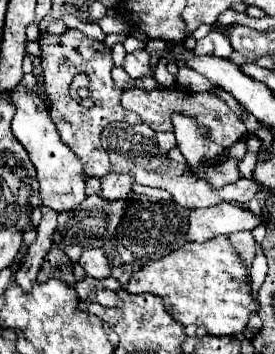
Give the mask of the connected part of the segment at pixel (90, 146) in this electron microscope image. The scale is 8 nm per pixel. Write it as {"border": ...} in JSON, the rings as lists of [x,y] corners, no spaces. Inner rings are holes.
{"border":[[[66,30],[64,34],[50,34],[42,32],[38,38],[40,50],[42,50],[42,72],[44,72],[44,96],[48,102],[48,110],[52,116],[52,122],[56,124],[60,138],[64,144],[68,144],[74,154],[82,160],[86,176],[102,178],[112,170],[108,152],[102,148],[100,134],[106,126],[112,122],[124,120],[128,124],[142,124],[142,118],[134,112],[128,112],[120,104],[122,90],[114,84],[110,72],[114,68],[112,52],[104,42],[98,42],[80,30]],[[76,74],[86,74],[90,84],[90,98],[94,100],[92,108],[84,108],[78,98],[70,98],[70,84]]]}

